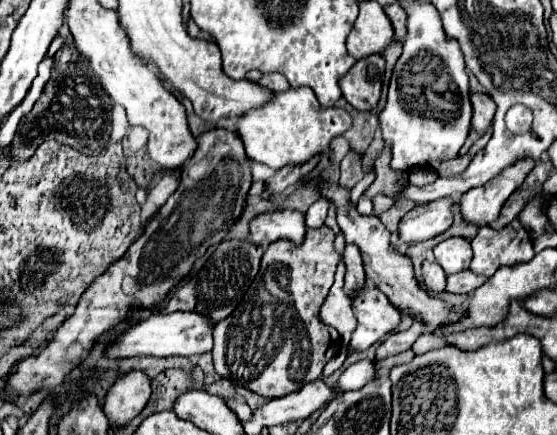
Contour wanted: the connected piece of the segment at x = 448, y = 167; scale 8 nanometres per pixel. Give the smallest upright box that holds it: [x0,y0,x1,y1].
[438,130,492,178]

